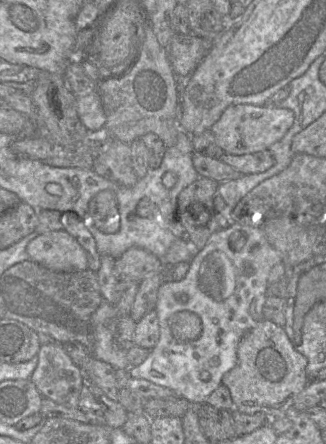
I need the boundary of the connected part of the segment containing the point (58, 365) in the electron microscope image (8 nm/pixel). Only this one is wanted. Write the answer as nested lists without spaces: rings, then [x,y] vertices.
[[[51,341],[41,344],[38,363],[30,381],[43,398],[72,408],[77,408],[84,387],[84,374],[62,347]]]

